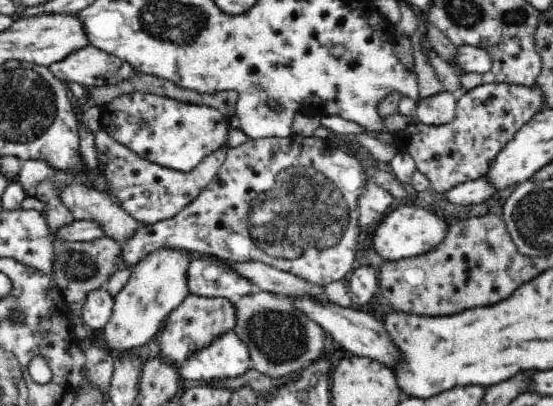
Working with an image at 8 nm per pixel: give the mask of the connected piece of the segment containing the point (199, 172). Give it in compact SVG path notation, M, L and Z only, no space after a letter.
M105 129L100 130L95 136L95 145L99 170L104 176L108 195L118 203L122 210L144 226L153 226L155 223L170 219L190 205L192 200L200 195L200 192L216 176L229 150L228 147L222 146L214 153L206 155L190 171L178 171L141 158L125 145L112 140Z

